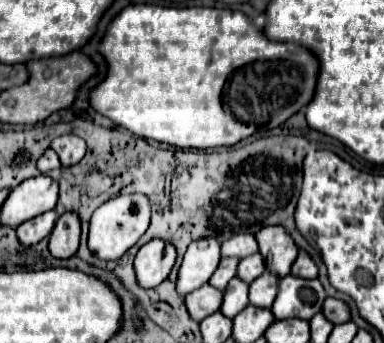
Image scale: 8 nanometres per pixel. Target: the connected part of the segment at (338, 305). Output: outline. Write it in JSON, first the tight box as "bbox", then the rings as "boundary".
{"bbox":[321,297,349,325],"boundary":[[[327,297],[323,307],[321,307],[321,313],[325,315],[325,319],[329,319],[333,325],[337,323],[345,323],[349,321],[349,309],[343,301],[339,299],[333,299],[333,297]]]}

